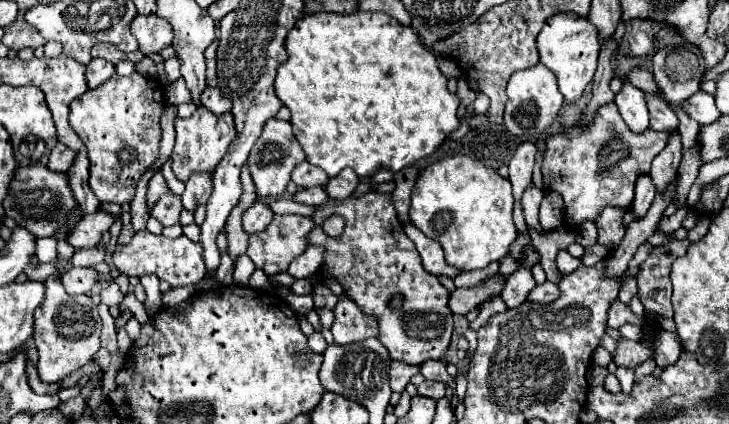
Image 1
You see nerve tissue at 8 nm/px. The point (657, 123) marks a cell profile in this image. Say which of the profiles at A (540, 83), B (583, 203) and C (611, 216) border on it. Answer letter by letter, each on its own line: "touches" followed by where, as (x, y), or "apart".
A: apart
B: touches (659, 131)
C: apart

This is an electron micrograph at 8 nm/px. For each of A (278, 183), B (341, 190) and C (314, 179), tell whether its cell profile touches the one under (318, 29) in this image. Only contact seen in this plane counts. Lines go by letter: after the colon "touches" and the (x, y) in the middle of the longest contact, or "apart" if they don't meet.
A: touches (297, 141)
B: touches (345, 168)
C: touches (318, 167)

